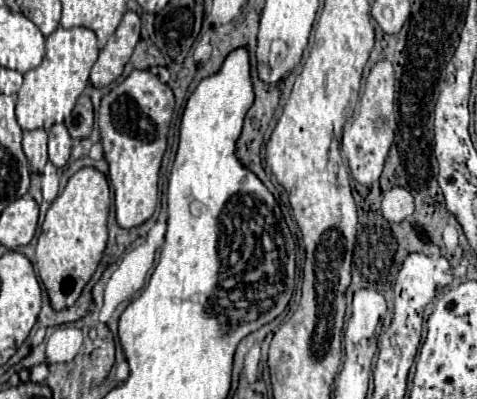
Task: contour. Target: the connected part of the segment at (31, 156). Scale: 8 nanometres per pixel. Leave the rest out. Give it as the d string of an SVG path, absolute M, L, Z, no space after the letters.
M32 129L32 131L24 131L24 153L30 161L32 171L40 173L48 161L48 153L46 153L46 141L48 141L48 133L44 129Z

